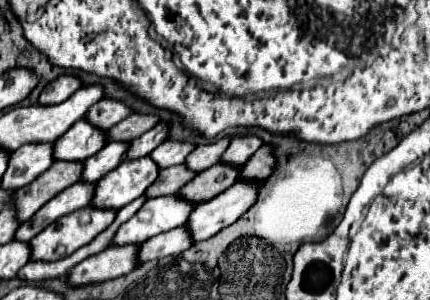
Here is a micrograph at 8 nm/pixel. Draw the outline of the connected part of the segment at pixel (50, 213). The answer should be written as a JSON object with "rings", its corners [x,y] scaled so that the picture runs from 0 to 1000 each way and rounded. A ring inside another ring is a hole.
{"rings":[[[181,603],[177,617],[140,637],[116,677],[107,677],[102,690],[93,690],[93,703],[56,737],[42,770],[37,770],[37,797],[42,803],[70,803],[74,790],[84,790],[107,750],[126,743],[130,730],[163,717],[191,690],[205,690],[205,670],[214,670],[214,643],[223,637],[223,617],[191,617],[191,603]]]}

